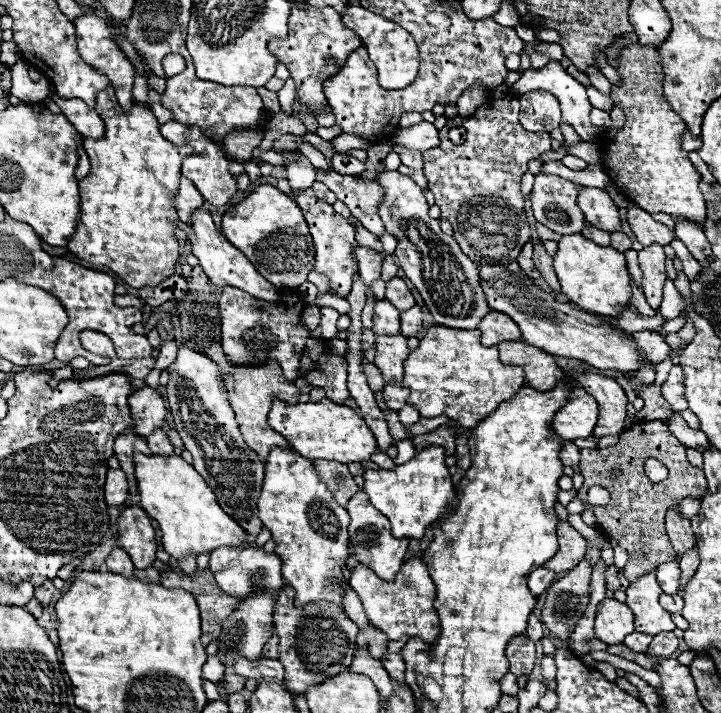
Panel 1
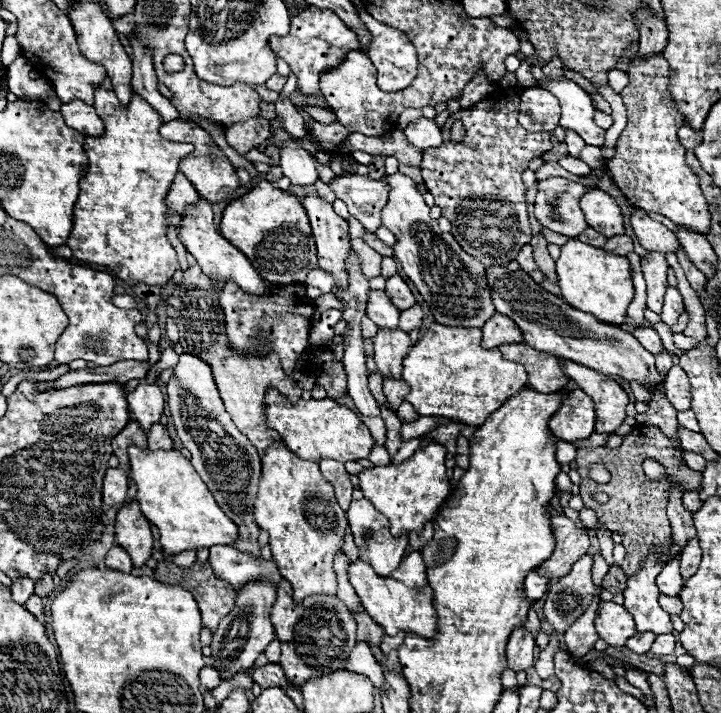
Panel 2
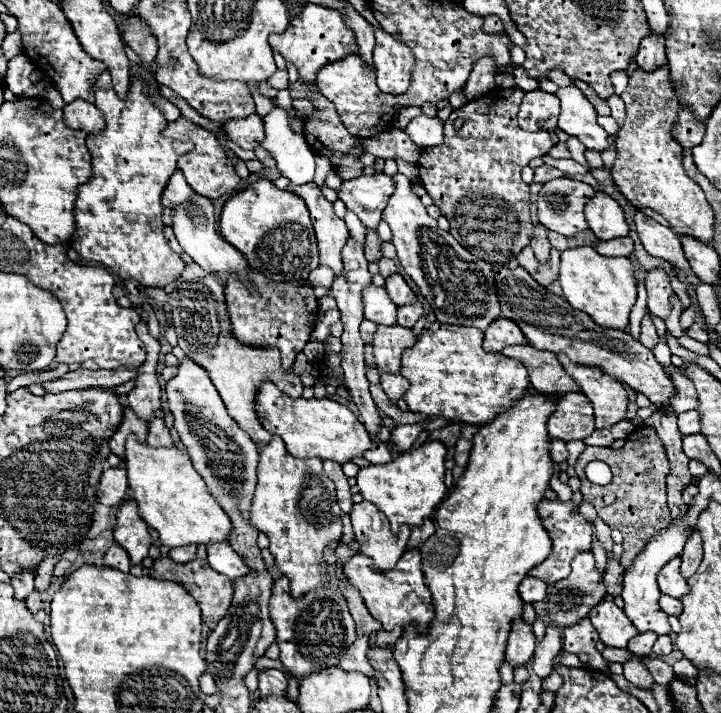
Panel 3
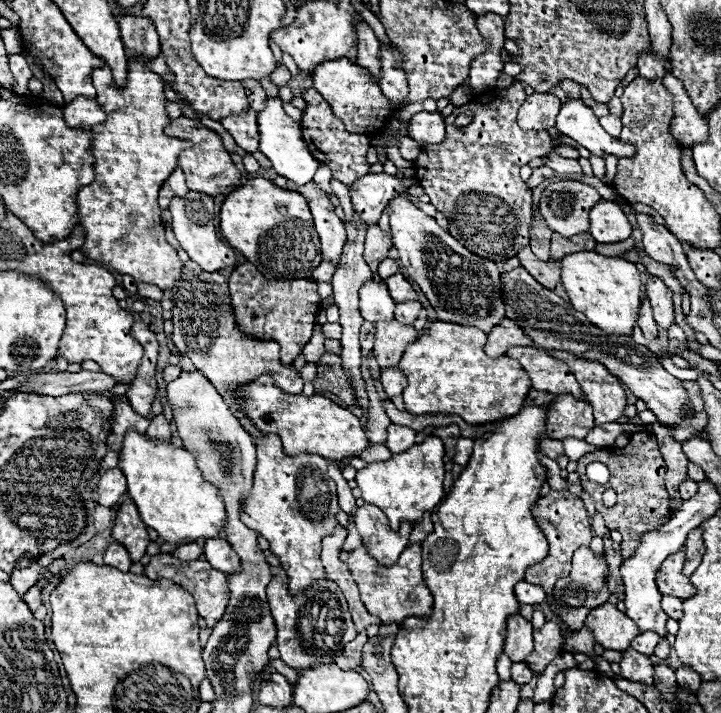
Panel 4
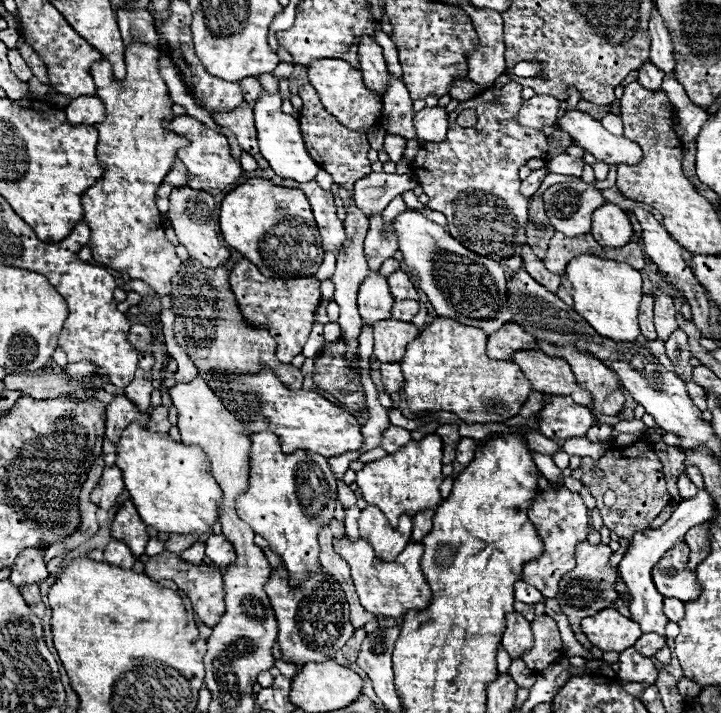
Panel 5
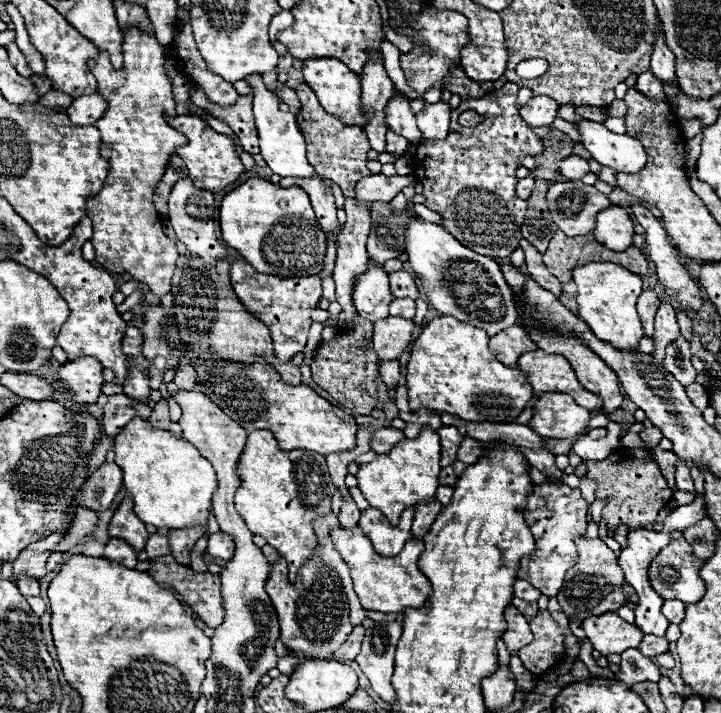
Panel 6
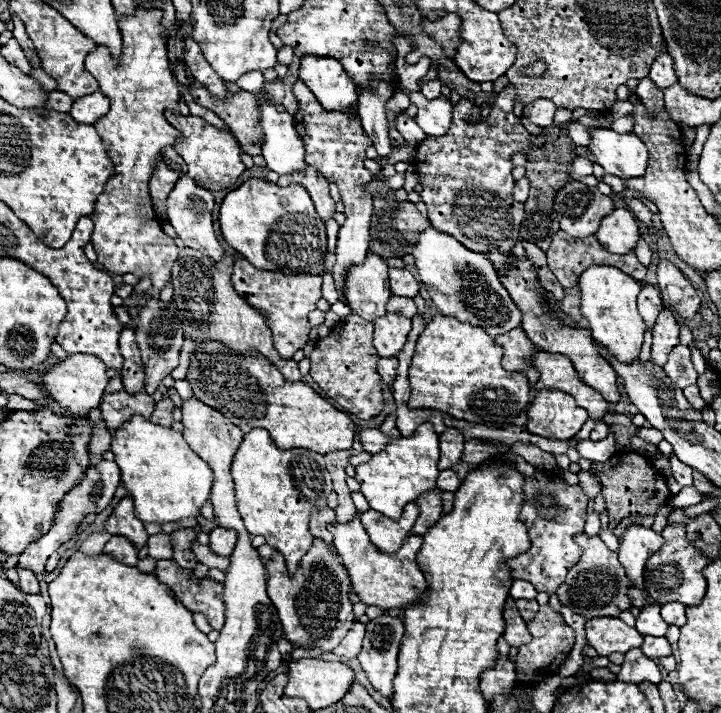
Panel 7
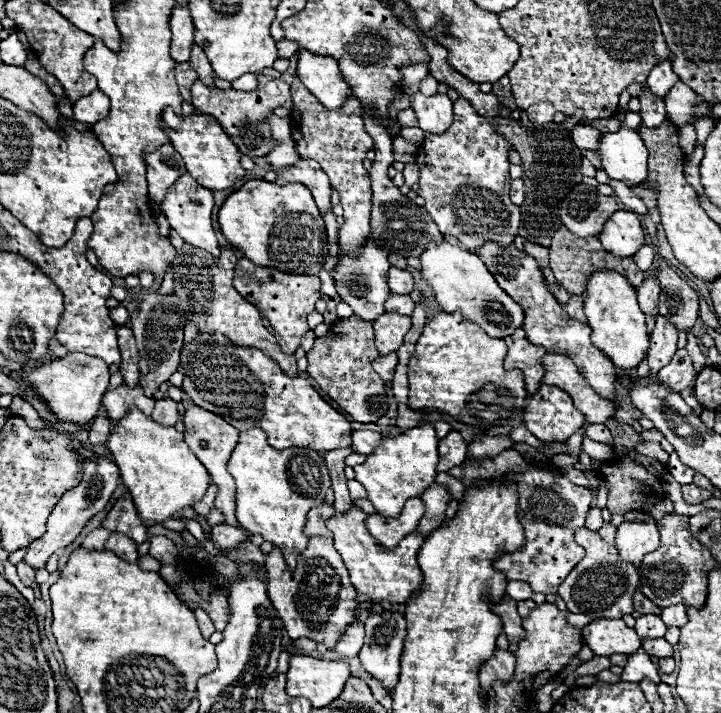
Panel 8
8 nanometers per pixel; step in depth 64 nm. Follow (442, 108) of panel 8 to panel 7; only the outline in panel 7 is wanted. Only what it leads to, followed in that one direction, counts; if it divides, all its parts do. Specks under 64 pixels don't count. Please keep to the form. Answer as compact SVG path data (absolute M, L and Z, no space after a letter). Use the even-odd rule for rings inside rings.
M406 92L410 102L418 106L416 122L428 136L444 136L450 128L452 120L452 104L448 98L440 96L436 100L428 100L422 92Z

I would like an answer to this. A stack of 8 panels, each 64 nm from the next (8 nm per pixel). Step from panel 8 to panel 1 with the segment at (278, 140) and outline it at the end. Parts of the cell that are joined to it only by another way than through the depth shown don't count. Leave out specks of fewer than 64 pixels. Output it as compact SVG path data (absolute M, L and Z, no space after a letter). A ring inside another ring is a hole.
M292 158L292 162L286 162L288 170L288 182L292 186L292 192L306 190L314 184L314 166L308 162L308 158Z

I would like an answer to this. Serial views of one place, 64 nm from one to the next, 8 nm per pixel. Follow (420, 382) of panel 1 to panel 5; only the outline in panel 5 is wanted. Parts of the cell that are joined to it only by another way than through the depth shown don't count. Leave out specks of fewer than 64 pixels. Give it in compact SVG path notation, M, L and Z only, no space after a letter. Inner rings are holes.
M436 318L406 346L400 366L406 378L406 402L414 414L422 410L454 412L466 424L504 422L516 416L532 390L516 362L500 362L486 356L484 330L444 318Z

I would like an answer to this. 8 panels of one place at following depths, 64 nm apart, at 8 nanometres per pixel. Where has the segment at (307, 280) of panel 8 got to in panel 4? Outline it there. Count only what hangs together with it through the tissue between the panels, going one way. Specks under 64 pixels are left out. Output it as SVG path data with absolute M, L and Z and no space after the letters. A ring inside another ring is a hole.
M250 262L240 264L230 280L230 298L234 308L234 318L240 332L258 338L258 340L272 340L280 344L280 360L284 366L290 366L292 360L302 352L304 344L310 340L316 314L320 310L320 296L316 292L314 280L292 280L292 282L272 282L266 280L256 266Z

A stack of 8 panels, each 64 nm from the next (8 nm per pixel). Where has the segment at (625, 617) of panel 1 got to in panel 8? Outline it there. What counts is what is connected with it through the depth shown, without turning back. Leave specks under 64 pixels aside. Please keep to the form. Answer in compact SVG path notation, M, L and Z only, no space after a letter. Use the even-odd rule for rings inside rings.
M598 618L582 628L584 644L592 648L596 656L632 654L642 646L642 638L624 624L624 620Z

